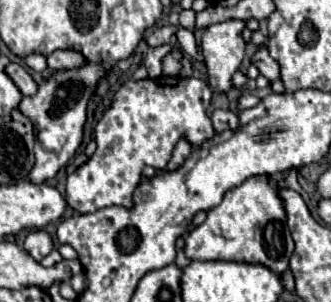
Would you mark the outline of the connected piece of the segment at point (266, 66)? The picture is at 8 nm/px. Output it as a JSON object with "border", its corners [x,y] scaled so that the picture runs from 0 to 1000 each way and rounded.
{"border":[[[807,162],[776,169],[770,189],[764,189],[764,209],[776,215],[782,242],[789,242],[795,255],[807,255],[813,268],[837,268],[837,262],[843,262],[843,209],[807,175]]]}

